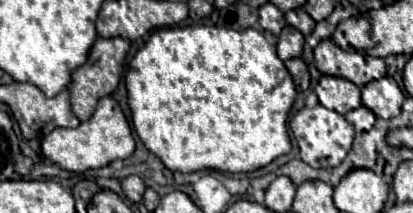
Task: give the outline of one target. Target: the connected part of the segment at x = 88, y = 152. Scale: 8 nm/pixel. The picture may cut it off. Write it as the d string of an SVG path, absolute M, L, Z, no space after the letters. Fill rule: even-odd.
M110 96L100 98L90 120L80 122L78 128L56 128L42 140L42 154L58 168L68 172L84 172L102 168L118 158L128 158L134 152L134 138L118 102Z

